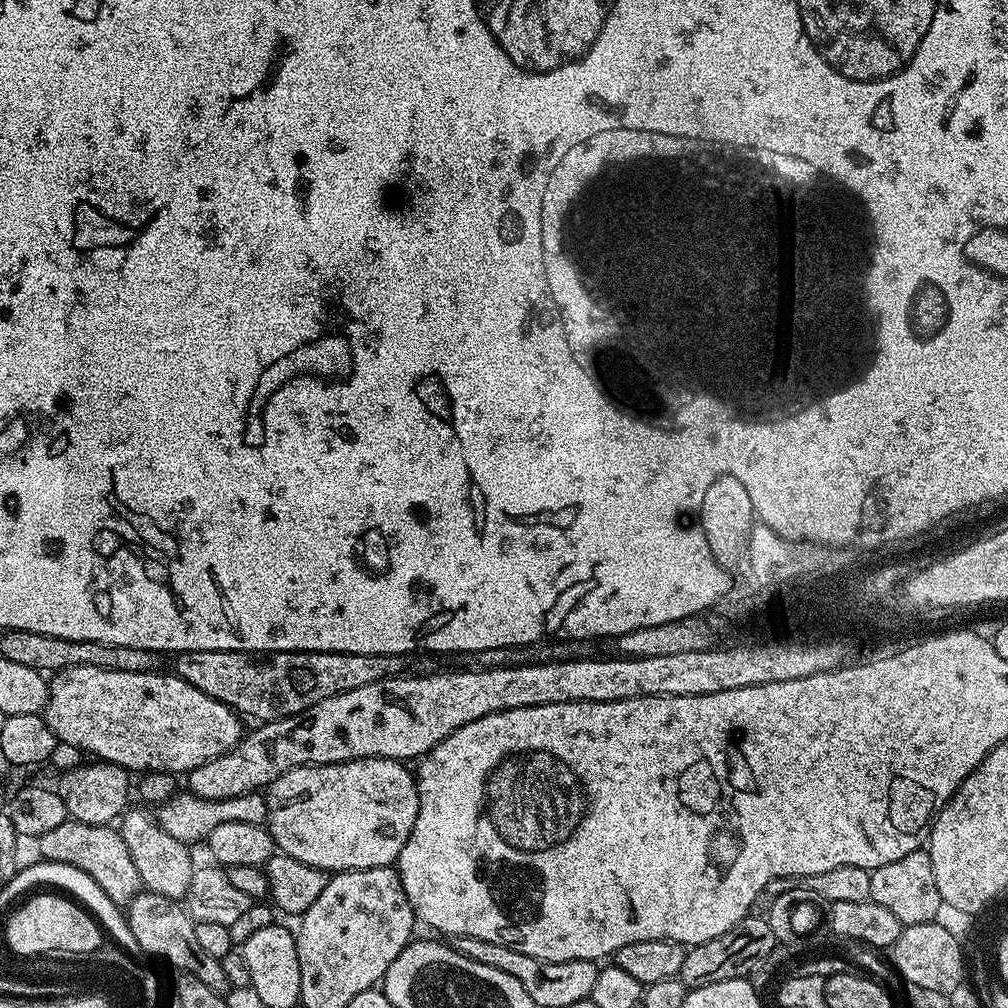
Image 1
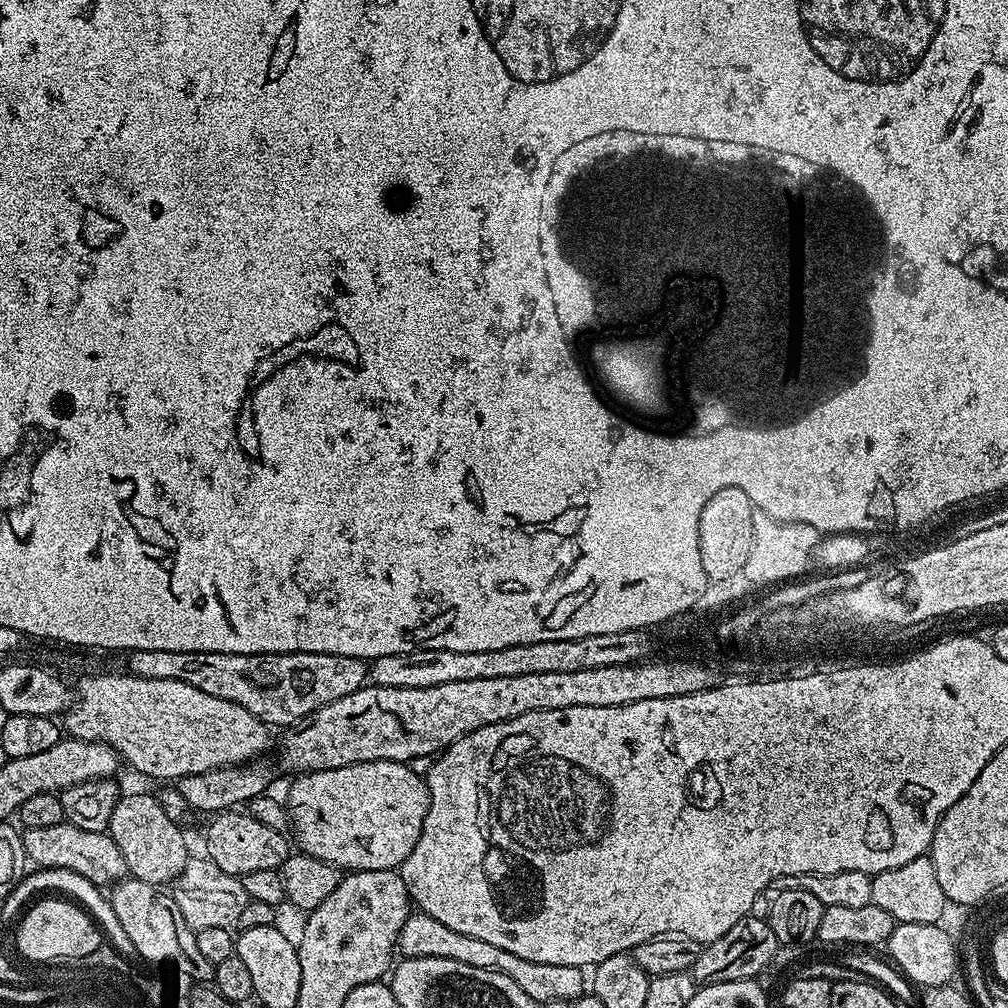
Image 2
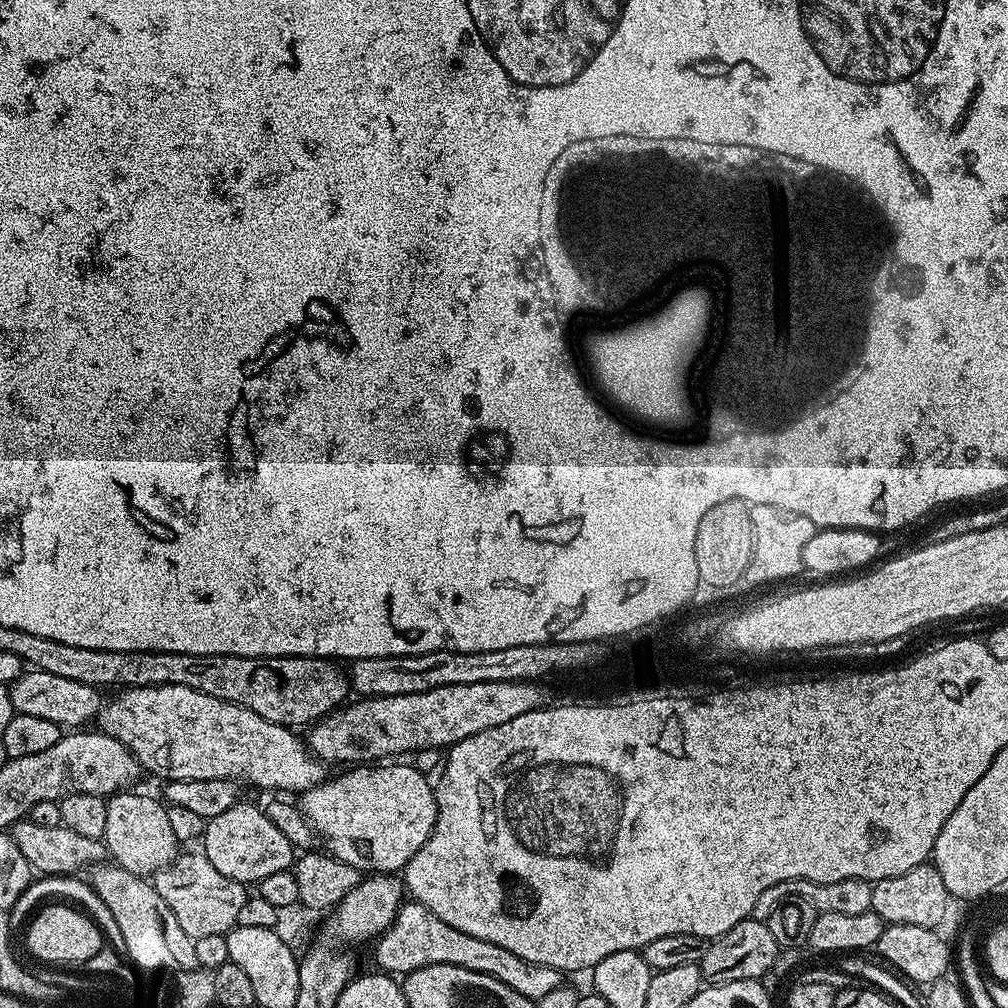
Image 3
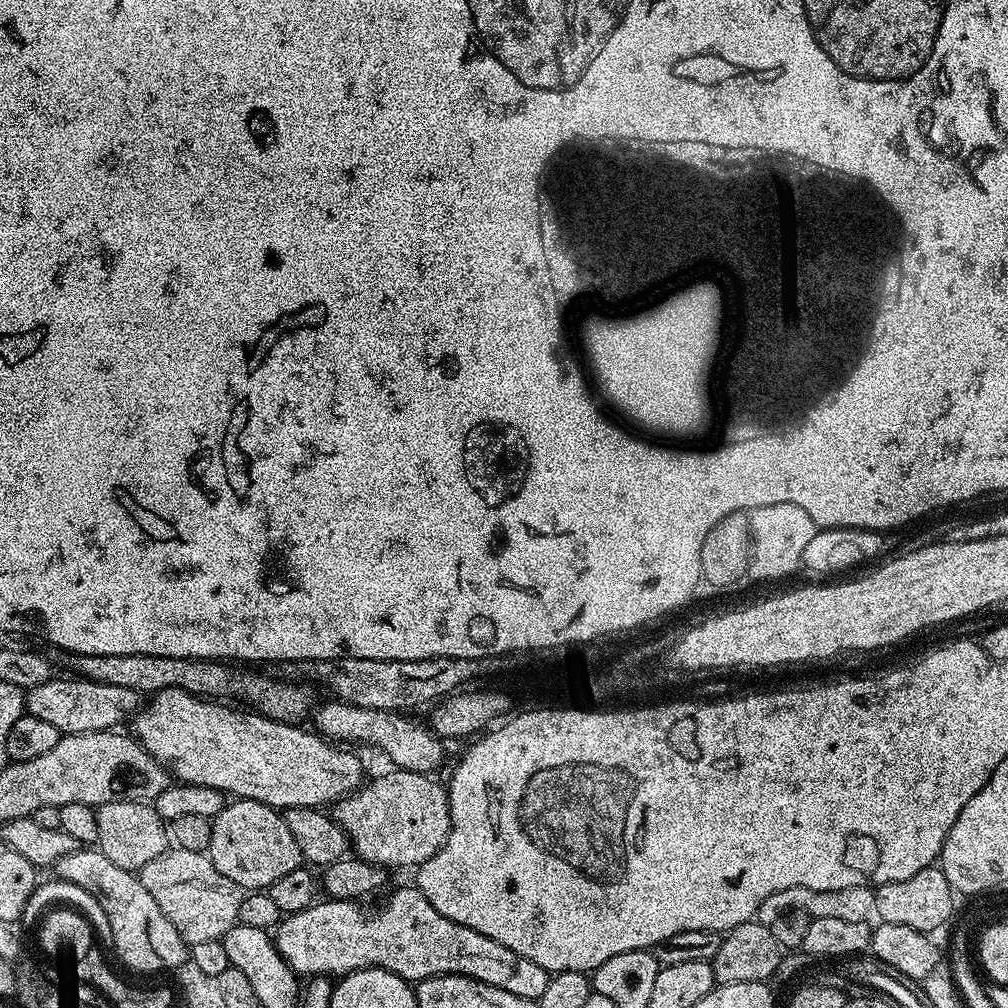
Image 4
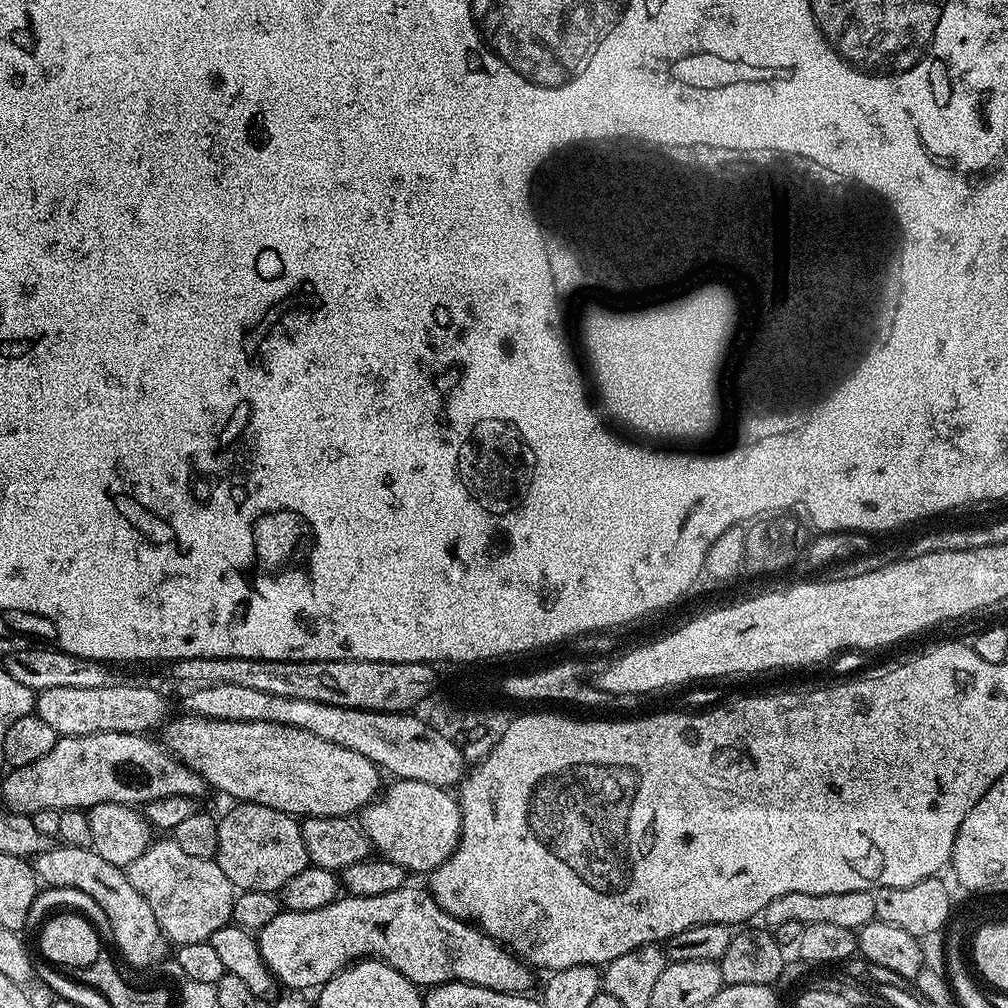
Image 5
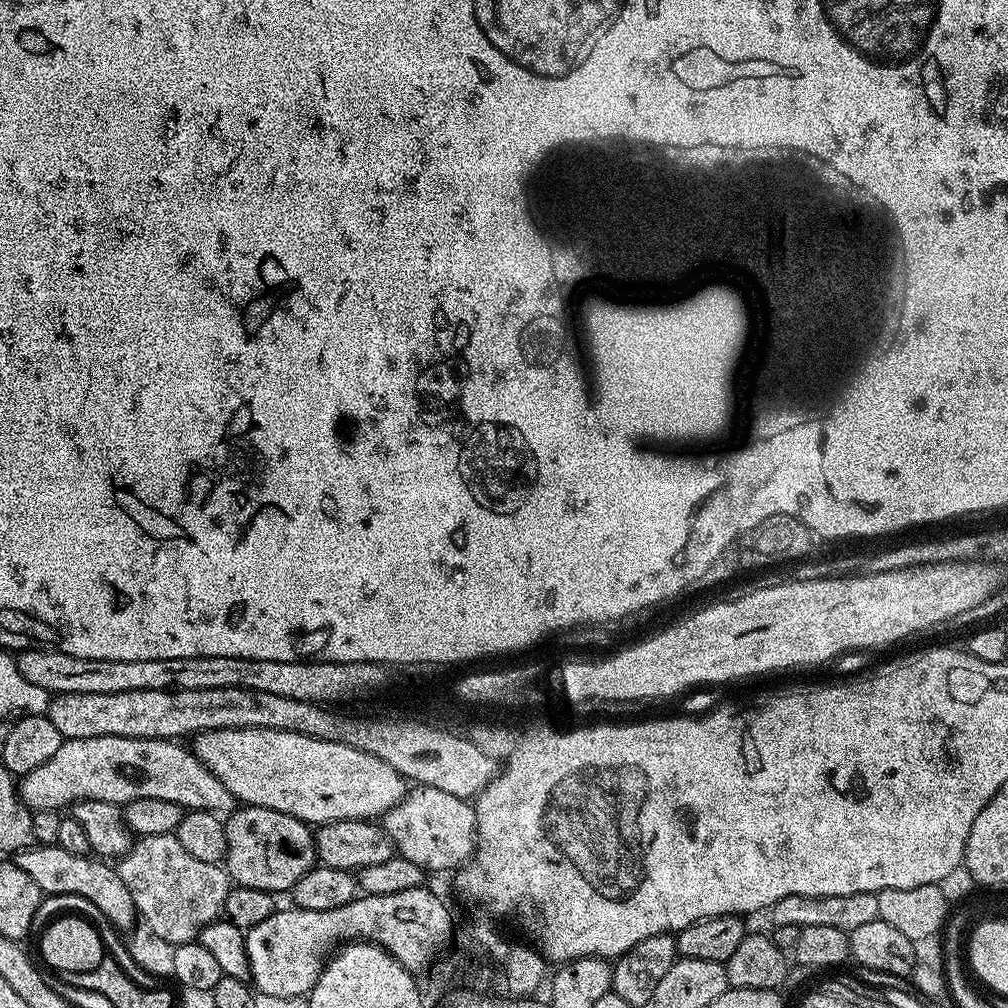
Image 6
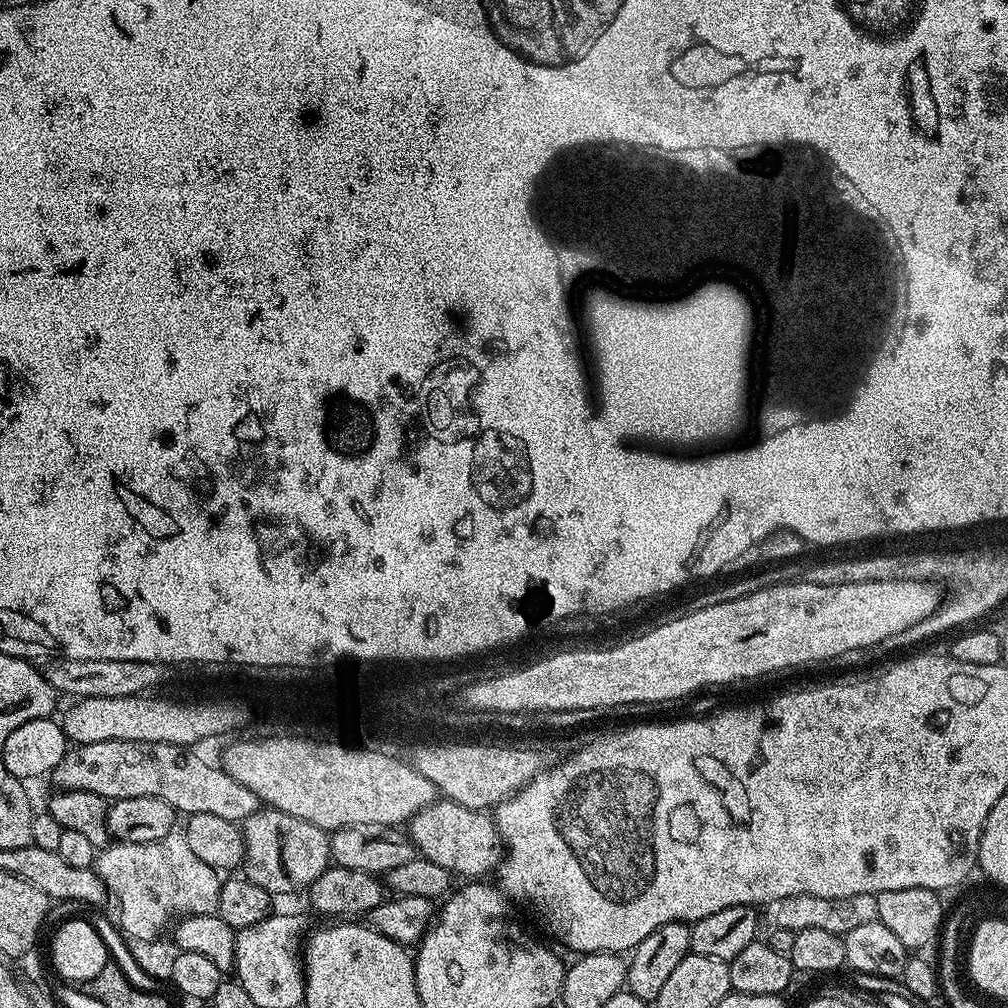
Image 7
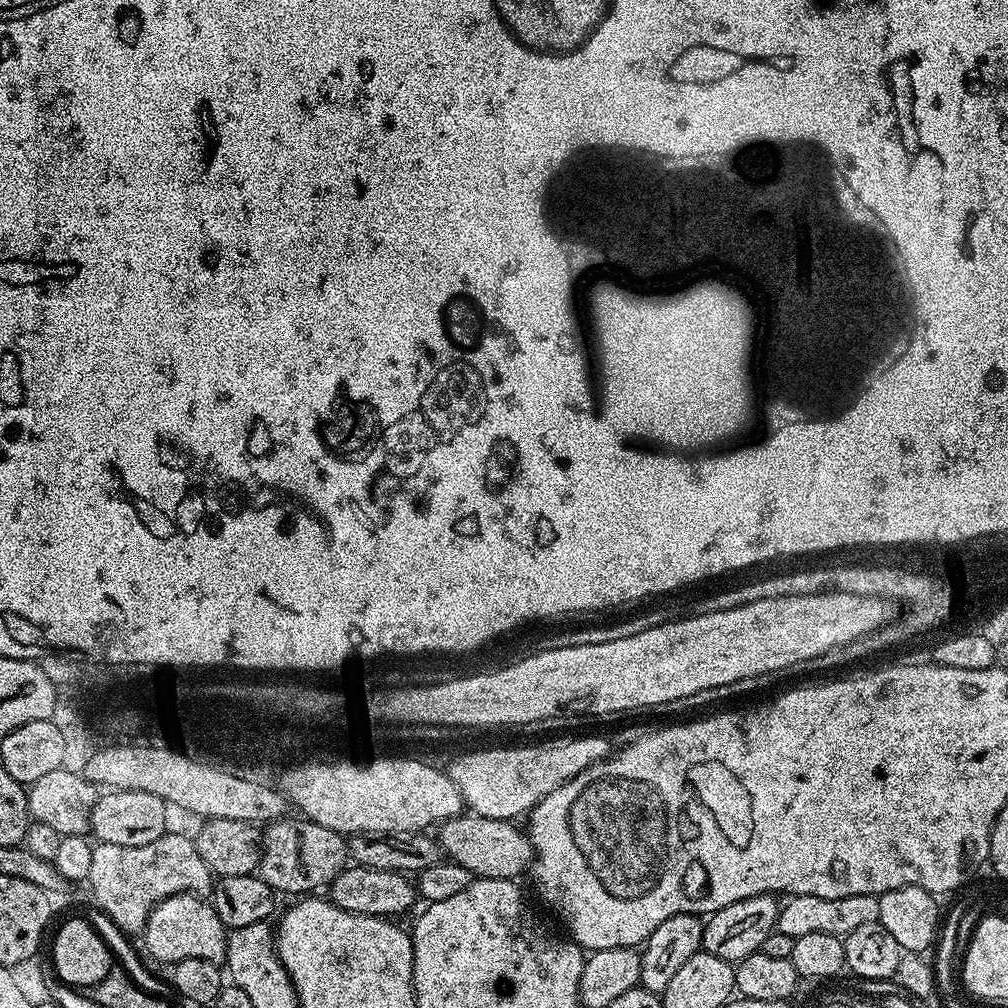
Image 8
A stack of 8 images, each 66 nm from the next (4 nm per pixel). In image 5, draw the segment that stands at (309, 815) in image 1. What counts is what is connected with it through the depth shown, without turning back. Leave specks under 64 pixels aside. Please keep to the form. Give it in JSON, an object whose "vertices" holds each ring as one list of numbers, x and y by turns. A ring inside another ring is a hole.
{"vertices":[[393,779,391,783,359,813,359,826,383,859,398,862,409,873,430,874,451,858,460,841,459,799,449,789,430,786,430,782]]}

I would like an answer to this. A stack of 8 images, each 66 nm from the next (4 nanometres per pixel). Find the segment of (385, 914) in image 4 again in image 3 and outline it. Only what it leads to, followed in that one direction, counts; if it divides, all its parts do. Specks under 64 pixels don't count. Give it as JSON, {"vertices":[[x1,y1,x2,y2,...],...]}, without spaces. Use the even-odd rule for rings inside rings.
{"vertices":[[405,902,400,906,399,914,392,925,375,941,377,969,388,974,407,974,426,966,462,966,466,970,474,970,478,974,490,974,490,978,498,978,498,982,506,982,510,990,518,990,526,999,533,1002,546,998,550,990,558,990,565,983,565,973,554,966,542,966,534,962,526,962,526,958,518,958,518,954,510,954,510,950,502,950,502,946,494,946,494,942,482,942,482,938,473,938,470,934,462,934,462,930,454,930,454,926,446,926,438,914,430,914,426,906,415,902]]}

